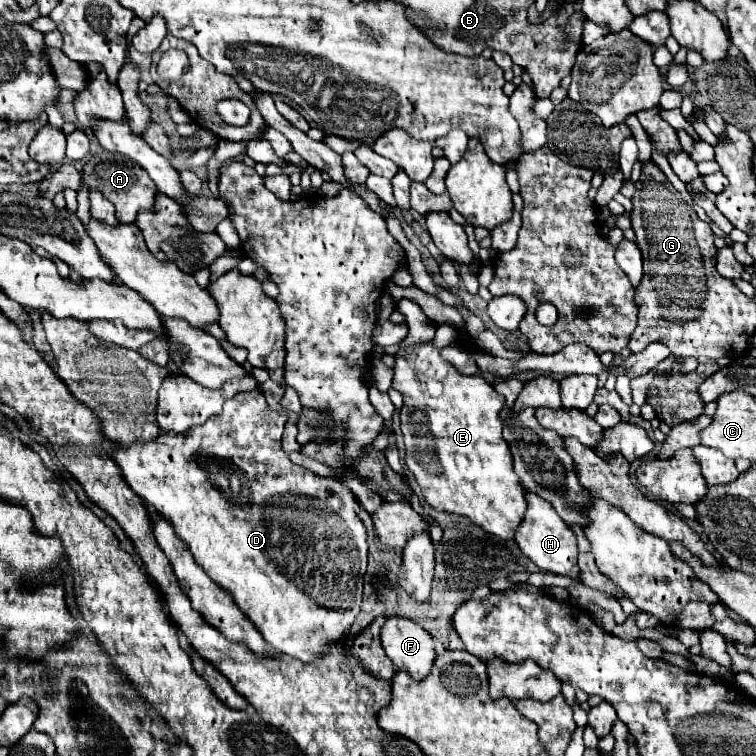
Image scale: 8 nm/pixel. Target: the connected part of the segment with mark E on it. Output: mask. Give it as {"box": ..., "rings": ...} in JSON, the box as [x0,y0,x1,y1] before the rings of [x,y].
{"box":[392,340,526,540],"rings":[[[432,340],[410,346],[398,354],[392,370],[392,388],[404,396],[400,422],[406,444],[406,466],[420,484],[424,500],[436,510],[468,516],[486,532],[496,534],[502,540],[510,540],[516,524],[520,524],[526,512],[526,500],[524,488],[520,488],[520,482],[512,472],[512,454],[508,452],[508,444],[504,444],[502,438],[502,422],[498,418],[498,410],[504,408],[504,396],[498,394],[484,380],[484,376],[466,376],[458,372],[454,364],[440,356],[440,350]]]}

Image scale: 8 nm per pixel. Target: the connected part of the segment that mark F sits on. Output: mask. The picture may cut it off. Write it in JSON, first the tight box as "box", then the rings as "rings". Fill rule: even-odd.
{"box":[380,616,436,680],"rings":[[[388,616],[380,630],[382,646],[396,668],[406,668],[414,680],[422,680],[436,656],[432,636],[406,616]]]}

